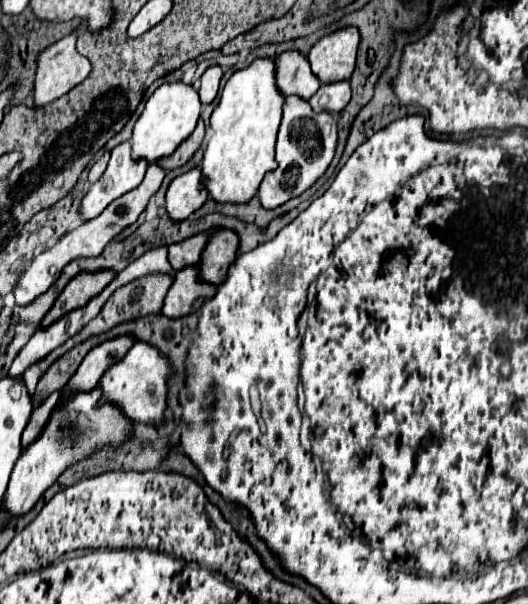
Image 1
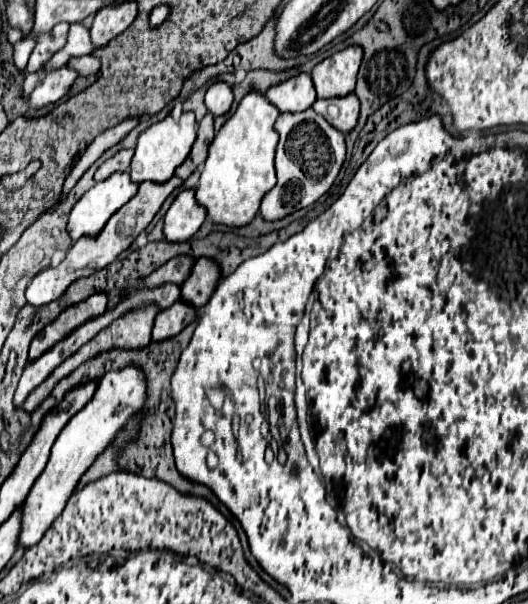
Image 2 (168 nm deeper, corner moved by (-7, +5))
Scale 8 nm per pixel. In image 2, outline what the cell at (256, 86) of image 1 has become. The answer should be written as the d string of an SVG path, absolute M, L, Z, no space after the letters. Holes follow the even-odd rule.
M249 92L235 114L217 132L213 144L209 146L209 156L203 164L203 172L195 190L195 198L207 210L207 218L213 224L223 224L229 228L241 228L253 222L259 212L263 196L275 186L275 146L277 132L273 124L279 116L273 104L257 92Z

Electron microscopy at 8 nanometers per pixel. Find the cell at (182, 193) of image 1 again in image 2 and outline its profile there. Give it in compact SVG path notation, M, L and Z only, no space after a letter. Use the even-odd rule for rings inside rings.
M181 190L163 218L163 238L171 244L191 240L205 222L205 210L197 204L193 190Z

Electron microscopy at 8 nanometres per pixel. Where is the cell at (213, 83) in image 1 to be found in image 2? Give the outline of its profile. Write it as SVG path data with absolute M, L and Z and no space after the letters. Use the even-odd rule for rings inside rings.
M217 82L207 90L205 104L213 116L223 116L229 112L229 108L233 104L233 90L227 84Z

